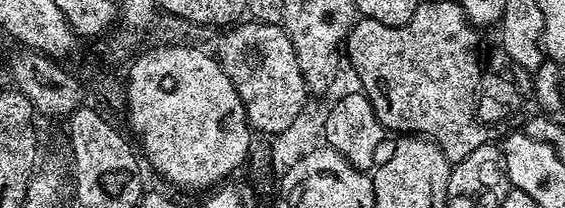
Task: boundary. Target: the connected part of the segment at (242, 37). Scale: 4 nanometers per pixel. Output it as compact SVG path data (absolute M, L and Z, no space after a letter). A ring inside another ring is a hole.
M244 21L234 24L226 32L230 33L221 41L219 60L223 71L237 89L237 94L241 96L250 126L256 132L258 129L259 132L267 133L267 135L281 133L294 123L299 111L302 111L305 105L307 100L305 77L299 71L299 59L295 59L295 47L280 24L272 25L269 21Z

